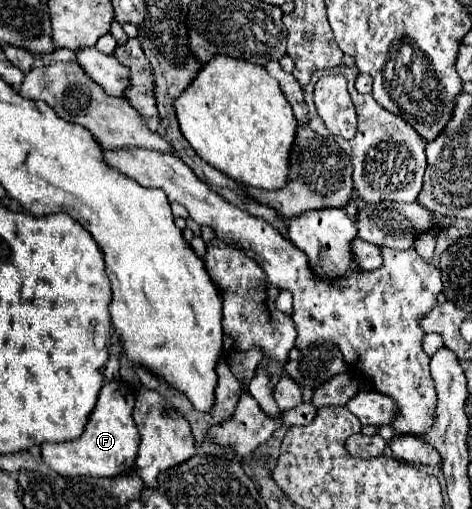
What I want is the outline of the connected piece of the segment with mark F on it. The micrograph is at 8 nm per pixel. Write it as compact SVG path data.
M123 381L105 383L99 391L99 399L89 415L83 435L63 443L43 443L41 445L43 463L63 477L77 477L77 475L117 477L121 473L131 471L139 447L139 433L131 417L133 405L135 395Z

